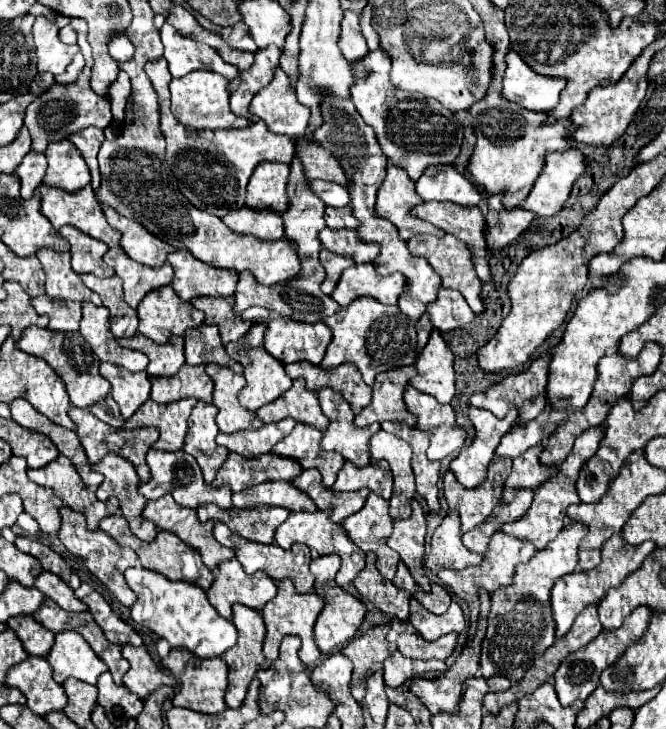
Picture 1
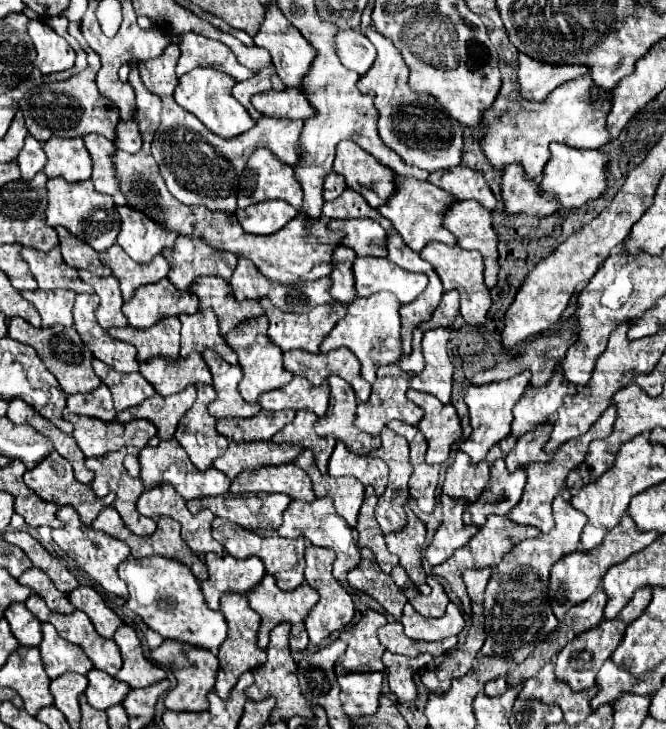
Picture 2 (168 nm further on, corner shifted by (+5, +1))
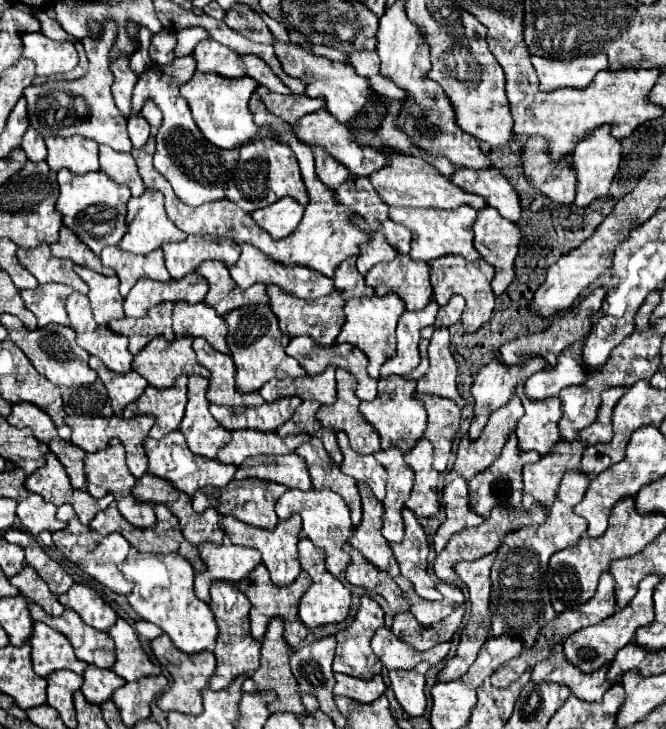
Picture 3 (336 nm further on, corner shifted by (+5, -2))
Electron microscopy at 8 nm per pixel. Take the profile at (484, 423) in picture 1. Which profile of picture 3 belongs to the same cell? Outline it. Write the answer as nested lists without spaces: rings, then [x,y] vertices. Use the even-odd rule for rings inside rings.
[[[535,357],[515,367],[507,367],[493,359],[489,365],[481,367],[471,387],[473,399],[475,399],[475,419],[469,429],[469,439],[475,441],[481,435],[483,427],[487,425],[487,419],[491,417],[491,413],[507,405],[507,399],[511,399],[511,395],[515,393],[519,379],[529,379],[533,373],[541,371],[543,367],[545,367],[545,361],[541,357]]]

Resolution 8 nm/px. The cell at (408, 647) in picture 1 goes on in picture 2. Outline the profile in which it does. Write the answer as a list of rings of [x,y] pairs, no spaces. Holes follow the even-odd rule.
[[[391,620],[379,628],[379,642],[385,646],[385,650],[393,654],[415,658],[419,654],[431,654],[431,656],[447,654],[451,648],[457,646],[457,636],[445,638],[441,642],[417,642],[403,634],[403,626],[397,620]]]

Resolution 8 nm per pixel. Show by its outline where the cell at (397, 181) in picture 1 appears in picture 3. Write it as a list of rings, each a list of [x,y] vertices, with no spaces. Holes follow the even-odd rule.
[[[461,205],[457,209],[389,209],[389,217],[395,223],[405,225],[413,233],[411,241],[411,259],[431,261],[443,255],[461,255],[465,259],[479,259],[479,253],[473,249],[473,223],[477,211],[473,207]]]

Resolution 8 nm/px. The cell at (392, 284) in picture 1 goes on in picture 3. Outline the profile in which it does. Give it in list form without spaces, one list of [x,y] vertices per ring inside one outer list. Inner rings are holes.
[[[397,255],[391,263],[379,263],[371,267],[371,271],[365,275],[365,283],[373,287],[376,296],[383,296],[385,293],[395,293],[405,301],[407,311],[423,309],[433,295],[433,287],[429,283],[429,267],[423,261],[413,261],[409,255]]]

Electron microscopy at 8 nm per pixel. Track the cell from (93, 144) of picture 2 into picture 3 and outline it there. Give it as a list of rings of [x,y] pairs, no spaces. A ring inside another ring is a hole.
[[[99,145],[99,163],[99,171],[103,171],[109,179],[115,179],[115,183],[125,183],[133,197],[143,195],[145,185],[137,173],[137,165],[131,153],[117,153],[107,145]]]

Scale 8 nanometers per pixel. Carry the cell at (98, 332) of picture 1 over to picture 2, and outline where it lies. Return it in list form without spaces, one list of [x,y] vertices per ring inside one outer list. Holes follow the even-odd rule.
[[[77,294],[73,306],[73,328],[79,332],[81,340],[89,346],[95,358],[103,360],[107,366],[117,372],[137,372],[139,362],[135,348],[129,342],[115,340],[103,330],[95,320],[95,308],[99,306],[99,296],[95,294]]]

